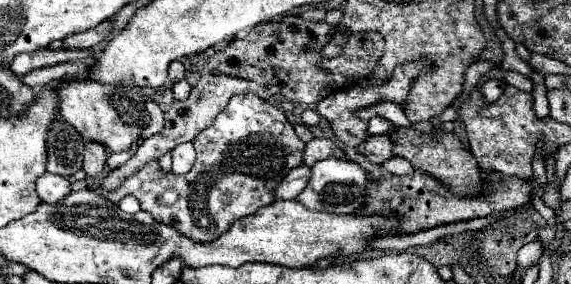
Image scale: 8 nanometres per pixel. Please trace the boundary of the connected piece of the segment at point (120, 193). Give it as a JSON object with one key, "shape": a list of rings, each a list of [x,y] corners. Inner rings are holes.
{"shape":[[[248,90],[228,102],[212,126],[196,136],[194,146],[196,164],[188,174],[176,176],[174,172],[162,172],[158,160],[154,160],[142,166],[138,174],[126,178],[114,194],[104,196],[118,204],[124,196],[132,194],[140,202],[140,208],[152,214],[156,222],[176,228],[194,242],[212,242],[230,230],[238,218],[256,214],[262,206],[274,204],[278,182],[282,182],[292,168],[302,164],[306,144],[296,136],[294,126],[280,108]]]}

